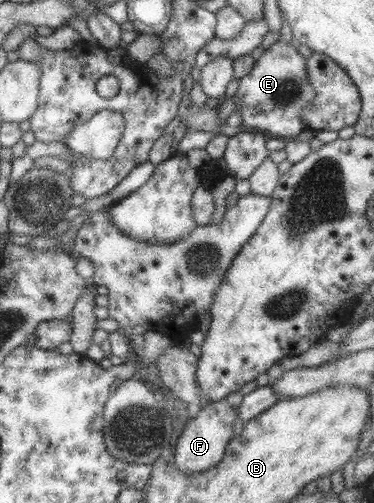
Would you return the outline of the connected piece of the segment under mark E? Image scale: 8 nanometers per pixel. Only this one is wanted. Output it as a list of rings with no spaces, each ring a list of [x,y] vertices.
[[[293,40],[288,43],[283,41],[274,42],[254,61],[251,70],[239,79],[237,90],[230,98],[233,98],[233,102],[235,102],[235,112],[239,112],[241,115],[241,125],[243,124],[244,129],[289,140],[305,129],[300,116],[302,116],[302,110],[314,99],[314,88],[307,76],[306,58],[303,58],[297,52],[296,44]]]

